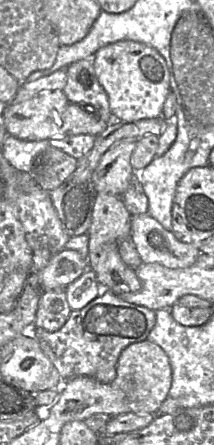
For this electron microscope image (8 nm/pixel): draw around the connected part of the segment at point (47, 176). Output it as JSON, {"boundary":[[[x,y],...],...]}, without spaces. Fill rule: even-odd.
{"boundary":[[[49,146],[36,158],[30,173],[42,189],[51,191],[70,177],[77,168],[77,162],[76,158]]]}

